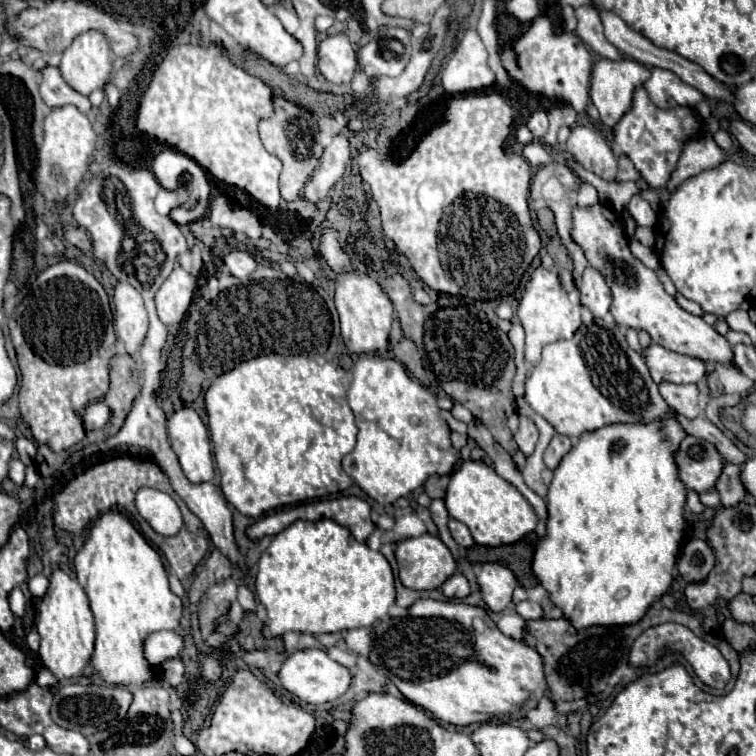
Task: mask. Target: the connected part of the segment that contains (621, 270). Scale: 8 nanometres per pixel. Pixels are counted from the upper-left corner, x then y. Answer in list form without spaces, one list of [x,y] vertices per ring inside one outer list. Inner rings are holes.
[[[595,203],[591,207],[573,205],[573,227],[571,239],[583,249],[589,265],[605,275],[609,289],[613,291],[613,305],[611,315],[615,317],[617,325],[643,329],[651,335],[651,339],[669,349],[689,357],[699,357],[703,361],[715,361],[729,365],[733,363],[733,351],[729,341],[715,331],[715,327],[707,325],[701,317],[695,317],[681,309],[677,301],[665,293],[661,281],[657,279],[655,271],[647,269],[639,259],[635,259],[629,251],[629,239],[623,231],[623,221],[603,203]]]

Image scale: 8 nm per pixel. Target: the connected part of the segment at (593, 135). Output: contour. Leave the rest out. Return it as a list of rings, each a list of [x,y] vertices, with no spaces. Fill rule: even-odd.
[[[577,125],[565,145],[569,153],[587,169],[599,175],[603,181],[613,181],[617,175],[617,159],[611,153],[601,131],[585,125]]]

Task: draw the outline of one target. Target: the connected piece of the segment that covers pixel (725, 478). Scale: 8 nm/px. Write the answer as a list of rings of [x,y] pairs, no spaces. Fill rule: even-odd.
[[[727,463],[719,477],[717,491],[719,491],[723,507],[737,507],[743,501],[743,497],[747,495],[747,489],[741,481],[741,467]]]

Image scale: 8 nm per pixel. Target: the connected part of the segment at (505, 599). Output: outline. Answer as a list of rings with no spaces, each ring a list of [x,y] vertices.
[[[499,563],[481,565],[481,573],[477,575],[477,583],[481,587],[483,599],[491,611],[499,613],[507,605],[511,605],[513,591],[519,585],[513,571]]]

